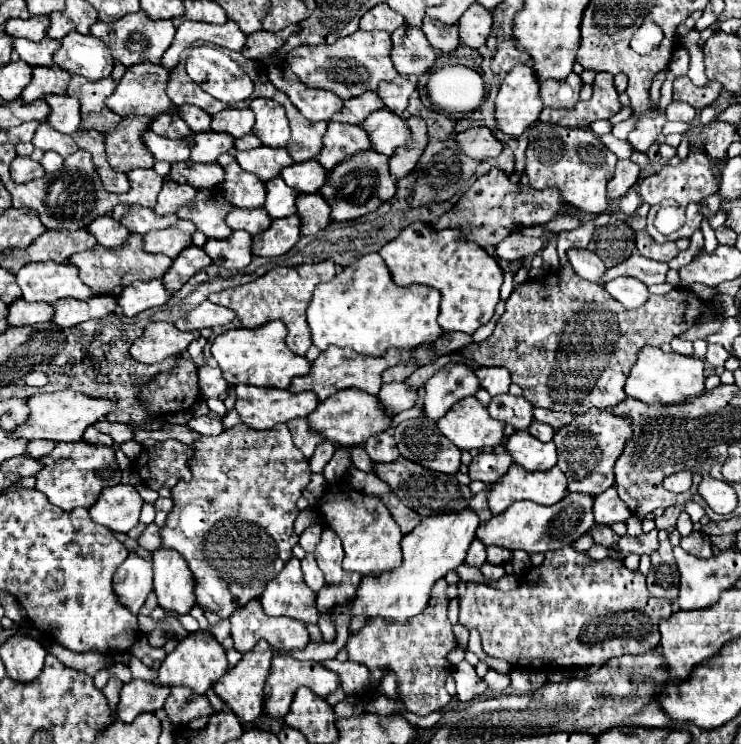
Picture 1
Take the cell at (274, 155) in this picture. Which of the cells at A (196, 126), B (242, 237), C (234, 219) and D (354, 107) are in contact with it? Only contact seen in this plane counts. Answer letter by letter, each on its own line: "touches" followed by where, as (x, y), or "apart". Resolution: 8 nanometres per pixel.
A: apart
B: apart
C: apart
D: apart

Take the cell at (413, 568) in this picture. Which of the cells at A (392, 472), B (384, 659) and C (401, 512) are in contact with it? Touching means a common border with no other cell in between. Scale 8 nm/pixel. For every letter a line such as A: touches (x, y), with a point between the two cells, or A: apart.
A: touches (446, 513)
B: touches (414, 617)
C: touches (414, 527)

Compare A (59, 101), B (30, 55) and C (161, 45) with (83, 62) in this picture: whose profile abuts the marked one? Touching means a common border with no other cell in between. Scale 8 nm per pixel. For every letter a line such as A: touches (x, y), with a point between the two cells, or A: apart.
A: apart
B: touches (55, 50)
C: touches (104, 44)

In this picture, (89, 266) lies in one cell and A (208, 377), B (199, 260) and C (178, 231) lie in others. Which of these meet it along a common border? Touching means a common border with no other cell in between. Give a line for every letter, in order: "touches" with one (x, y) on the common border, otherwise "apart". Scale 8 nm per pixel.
A: apart
B: touches (168, 269)
C: touches (155, 252)

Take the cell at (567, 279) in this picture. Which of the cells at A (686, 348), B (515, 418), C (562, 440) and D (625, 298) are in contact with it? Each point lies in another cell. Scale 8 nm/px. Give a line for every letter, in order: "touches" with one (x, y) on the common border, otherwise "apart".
A: touches (674, 337)
B: touches (528, 400)
C: touches (591, 408)
D: touches (622, 304)

